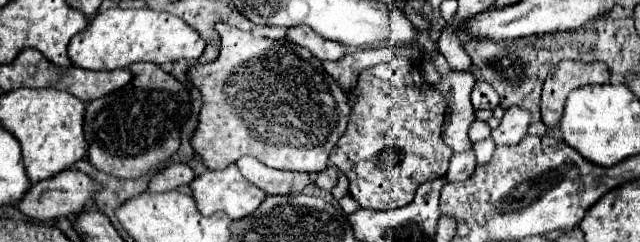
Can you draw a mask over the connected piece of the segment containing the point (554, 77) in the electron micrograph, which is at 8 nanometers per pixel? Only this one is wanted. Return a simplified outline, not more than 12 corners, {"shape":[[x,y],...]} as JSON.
{"shape":[[564,60],[542,90],[542,122],[552,128],[568,94],[608,84],[604,62]]}

